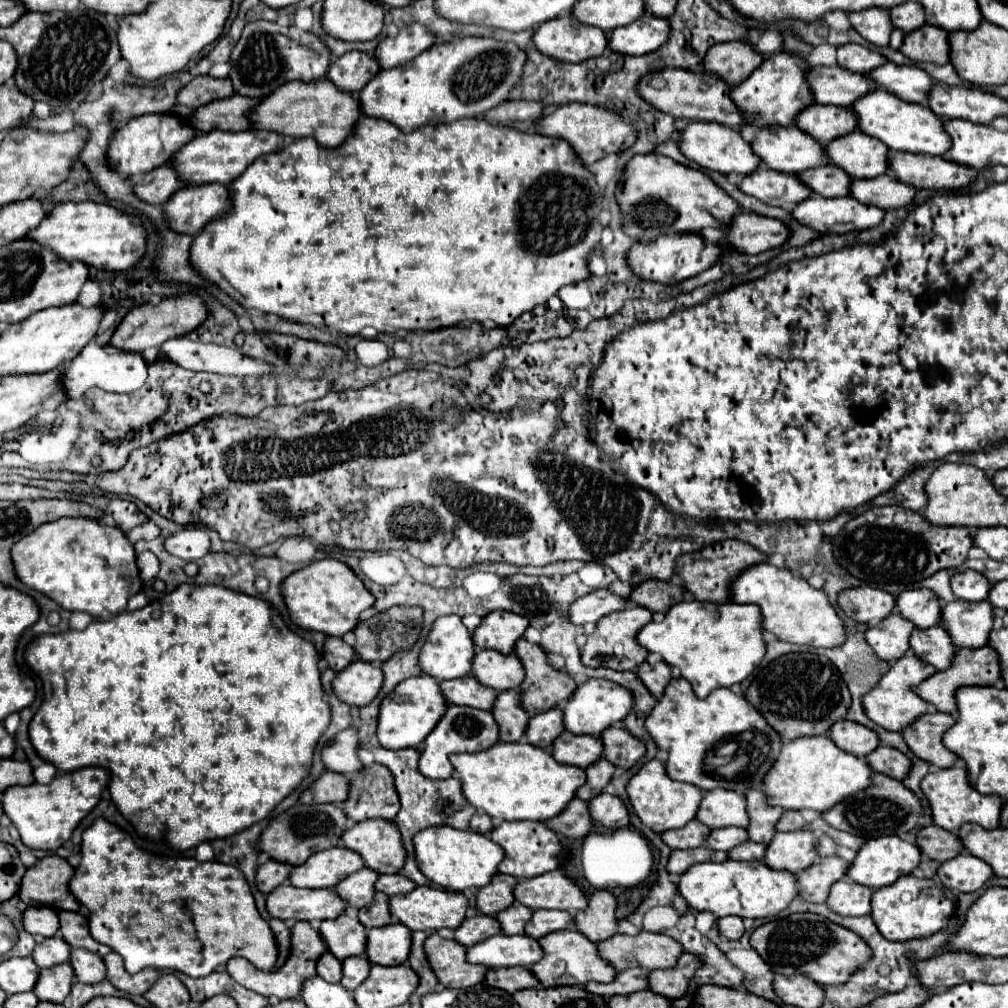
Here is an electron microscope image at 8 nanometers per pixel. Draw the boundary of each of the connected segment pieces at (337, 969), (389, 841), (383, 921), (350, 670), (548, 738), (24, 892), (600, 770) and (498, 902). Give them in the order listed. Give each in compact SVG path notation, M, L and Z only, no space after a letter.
M325 951L317 961L317 975L329 983L339 983L341 981L341 961L329 951Z
M369 819L355 823L341 835L343 847L359 853L365 867L377 873L397 873L405 863L401 837L393 831L393 821Z
M375 893L373 903L369 907L359 909L359 921L365 929L373 929L373 927L385 927L393 923L393 917L389 915L389 897Z
M353 661L331 681L333 693L349 705L369 705L383 685L383 673L365 661Z
M549 709L545 713L539 713L529 719L527 729L525 729L525 739L545 751L551 751L553 739L563 731L561 725L561 711L559 709Z
M45 855L43 859L39 859L33 867L25 871L17 897L25 905L47 905L57 911L79 911L81 905L77 903L77 899L71 897L69 887L67 887L71 877L73 877L73 867L65 859L61 859L59 855Z
M597 759L595 763L591 763L585 773L587 773L587 781L585 785L581 785L581 789L577 789L577 799L583 799L583 801L589 801L593 799L593 795L601 793L603 787L609 783L611 775L613 775L615 767L605 763L605 759Z
M493 875L491 883L477 891L477 911L483 915L495 915L495 911L503 911L513 903L513 887L517 879L511 875Z

